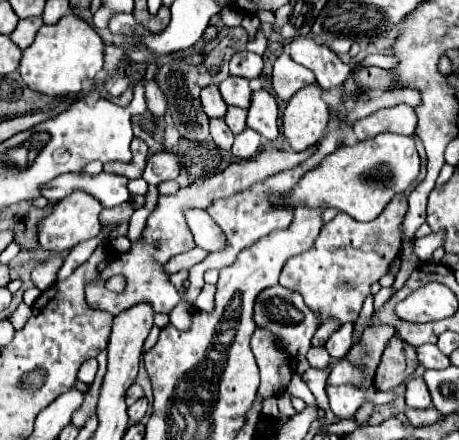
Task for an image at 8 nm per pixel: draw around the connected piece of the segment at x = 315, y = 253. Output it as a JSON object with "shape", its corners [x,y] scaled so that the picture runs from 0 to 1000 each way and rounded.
{"shape":[[[863,443],[841,475],[832,480],[832,489],[824,489],[815,502],[806,507],[784,507],[776,498],[763,498],[754,484],[736,484],[719,507],[710,507],[684,552],[680,566],[671,566],[667,575],[641,580],[623,593],[623,602],[614,607],[610,620],[610,648],[627,652],[645,666],[654,666],[667,684],[667,693],[675,702],[684,702],[697,716],[697,734],[715,720],[736,720],[741,734],[754,730],[776,730],[780,711],[789,702],[793,680],[806,670],[806,648],[819,643],[832,625],[845,620],[845,607],[854,598],[854,589],[871,575],[871,530],[867,530],[867,511],[885,489],[885,452],[880,443]]]}

